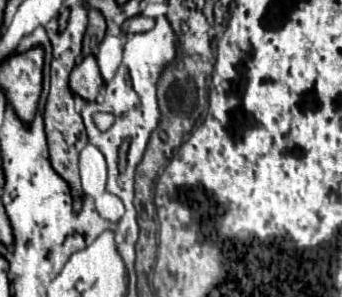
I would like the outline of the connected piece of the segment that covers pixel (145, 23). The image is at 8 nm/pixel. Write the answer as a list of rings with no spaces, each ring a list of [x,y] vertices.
[[[133,16],[129,20],[123,22],[121,30],[127,32],[127,34],[141,34],[141,32],[147,32],[151,30],[151,26],[155,26],[155,20],[153,18],[145,18],[145,16]]]

